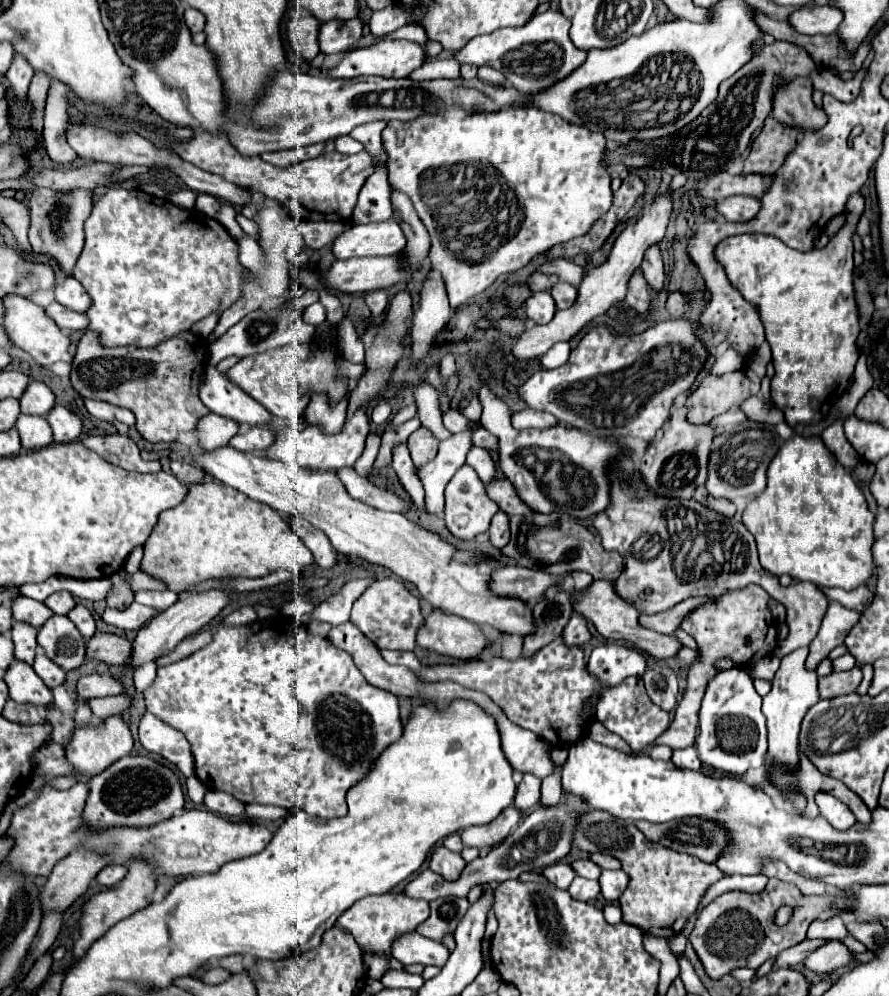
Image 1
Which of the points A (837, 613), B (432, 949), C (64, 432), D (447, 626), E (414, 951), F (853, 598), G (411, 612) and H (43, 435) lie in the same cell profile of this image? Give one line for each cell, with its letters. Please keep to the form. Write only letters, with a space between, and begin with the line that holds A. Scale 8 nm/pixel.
A
B E
C
D
F
G
H

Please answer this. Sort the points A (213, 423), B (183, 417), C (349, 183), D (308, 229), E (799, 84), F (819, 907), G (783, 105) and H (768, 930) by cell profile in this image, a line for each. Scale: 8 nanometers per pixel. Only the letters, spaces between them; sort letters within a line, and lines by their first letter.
A
B
C
D
E G
F H

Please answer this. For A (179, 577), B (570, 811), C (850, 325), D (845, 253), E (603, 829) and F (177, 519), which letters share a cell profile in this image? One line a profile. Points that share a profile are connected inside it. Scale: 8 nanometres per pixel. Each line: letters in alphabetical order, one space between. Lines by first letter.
A F
B
C D
E

